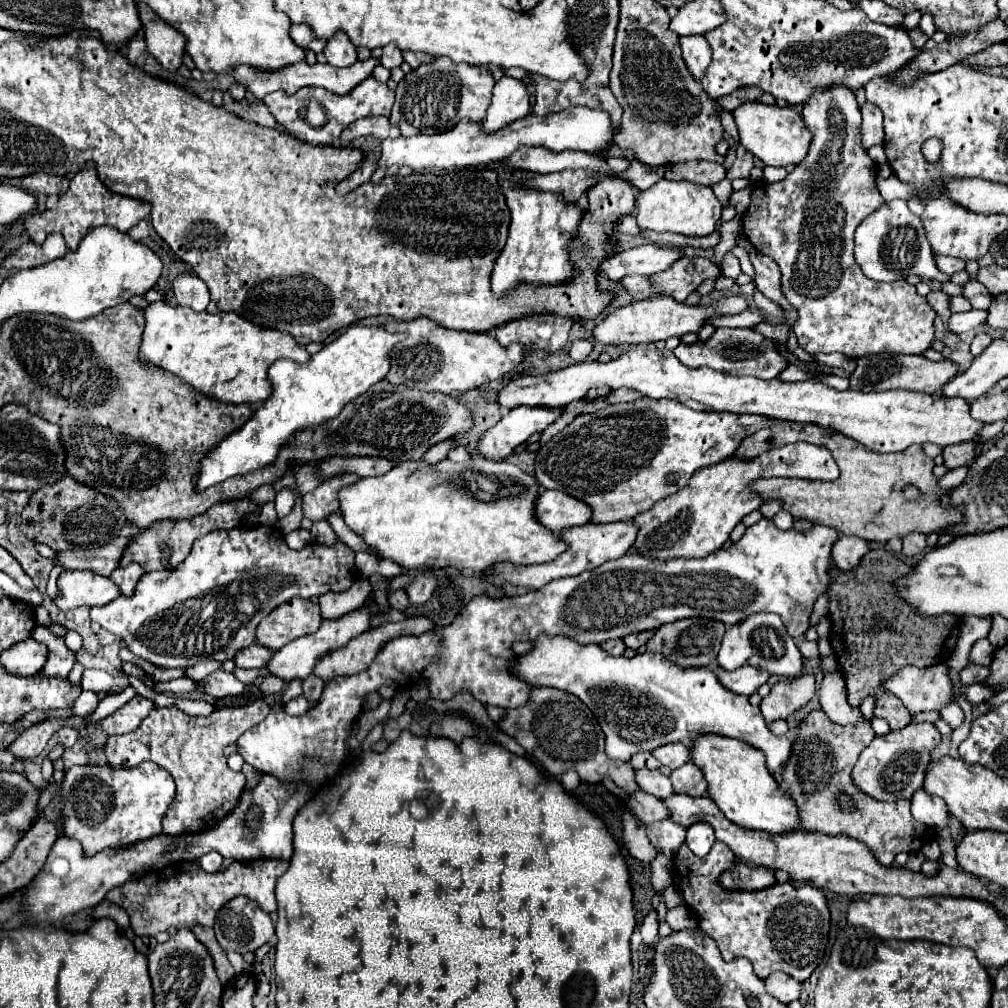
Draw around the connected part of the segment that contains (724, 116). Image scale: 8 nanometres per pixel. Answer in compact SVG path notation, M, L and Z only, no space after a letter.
M724 107L718 109L718 117L722 119L722 127L726 133L730 133L734 139L738 139L738 133L736 133L736 123L734 123L734 117L732 113L728 113Z

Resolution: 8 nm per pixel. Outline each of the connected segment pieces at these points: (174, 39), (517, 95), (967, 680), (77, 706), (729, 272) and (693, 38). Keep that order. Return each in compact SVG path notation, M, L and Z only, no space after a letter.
M148 21L146 23L146 43L148 53L156 57L156 61L170 73L176 73L182 65L186 39L180 35L180 31L172 29L168 23L160 21Z
M502 77L494 85L494 97L488 107L488 113L482 121L482 127L486 133L494 133L508 123L514 123L520 117L526 117L530 111L528 103L528 91L526 85L512 77Z
M968 663L968 665L960 671L960 683L962 683L962 685L980 683L984 677L988 677L988 667L980 667L980 665L974 665L974 663Z
M82 691L80 697L76 699L76 703L72 703L70 707L70 713L76 715L76 717L88 717L100 703L100 695L94 693L94 691Z
M726 253L726 257L724 257L724 263L722 263L722 271L724 271L724 275L726 277L730 277L730 279L738 279L738 275L742 273L742 269L740 269L740 261L736 259L736 257L732 257L730 253Z
M688 35L688 37L680 37L680 47L688 71L696 81L700 81L704 77L704 71L710 65L712 51L708 41L702 35Z

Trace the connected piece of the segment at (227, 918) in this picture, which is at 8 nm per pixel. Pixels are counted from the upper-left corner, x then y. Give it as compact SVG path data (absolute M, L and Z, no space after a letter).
M234 897L216 915L214 931L216 931L218 943L220 943L220 947L224 951L236 951L236 953L244 955L244 953L250 953L250 951L258 951L264 943L268 943L272 939L272 935L274 935L276 929L274 929L274 923L272 923L270 915L264 913L258 907L258 903L254 903L248 897Z

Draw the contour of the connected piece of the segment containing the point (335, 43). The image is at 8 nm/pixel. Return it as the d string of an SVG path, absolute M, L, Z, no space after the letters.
M336 33L332 39L328 39L324 55L332 67L350 67L352 63L358 61L356 47L352 45L348 35L344 35L344 33Z

